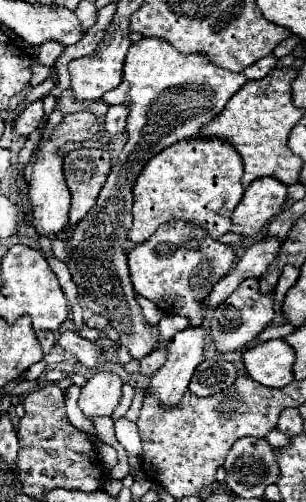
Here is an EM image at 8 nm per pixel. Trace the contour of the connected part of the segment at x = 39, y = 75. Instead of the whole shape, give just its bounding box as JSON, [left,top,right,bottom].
[31,56,51,86]

